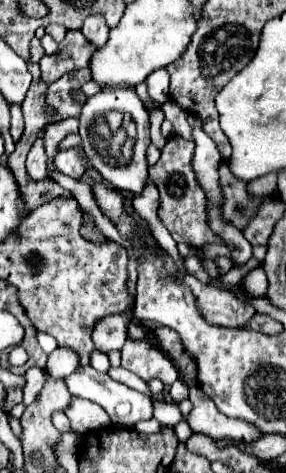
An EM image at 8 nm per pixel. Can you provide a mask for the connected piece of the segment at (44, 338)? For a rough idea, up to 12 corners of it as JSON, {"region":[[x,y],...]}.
{"region":[[36,331],[42,350],[49,355],[58,347],[54,337]]}

